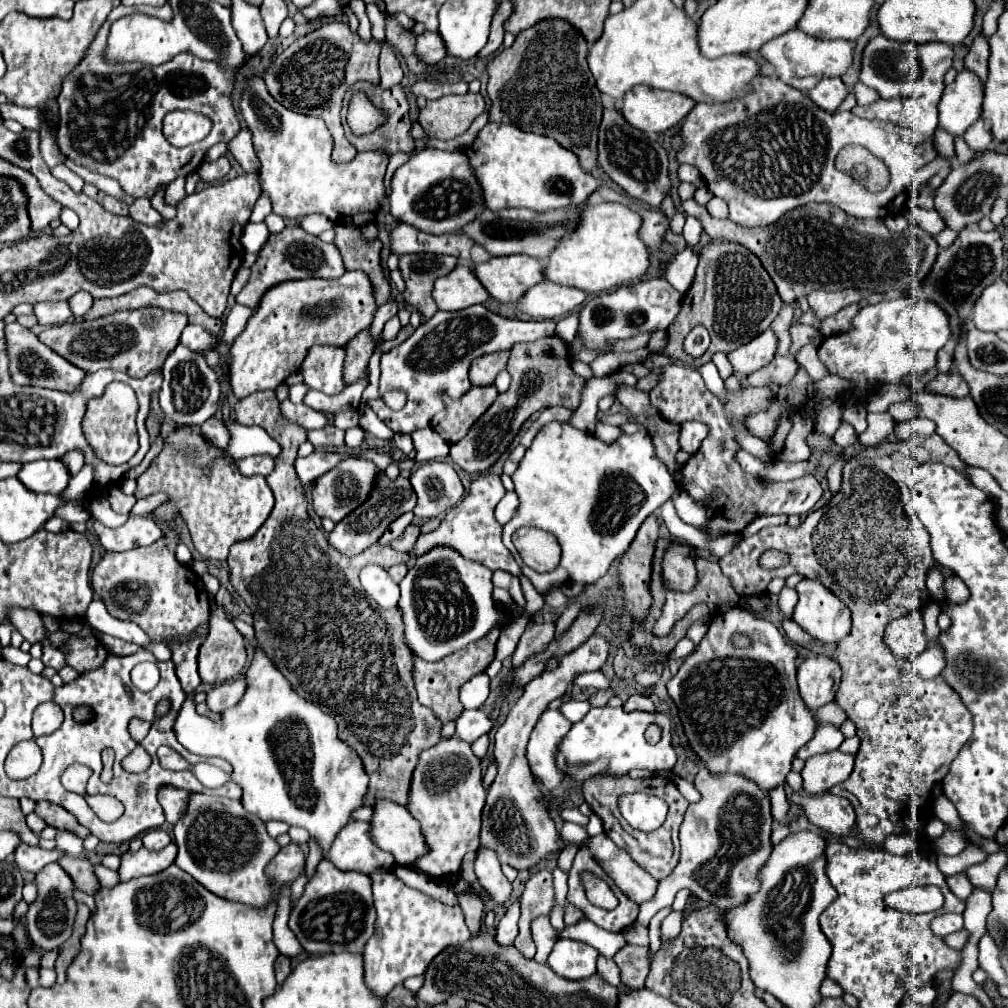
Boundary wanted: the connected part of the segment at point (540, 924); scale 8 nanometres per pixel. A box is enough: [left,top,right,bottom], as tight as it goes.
[532,917,558,963]

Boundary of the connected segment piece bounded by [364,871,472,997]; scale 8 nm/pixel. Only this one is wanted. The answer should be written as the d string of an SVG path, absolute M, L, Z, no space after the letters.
M376 871L370 879L378 919L376 931L364 947L364 981L374 995L386 997L404 979L422 975L428 963L448 943L462 943L472 933L464 923L464 913L460 907L450 907L404 885L390 871Z

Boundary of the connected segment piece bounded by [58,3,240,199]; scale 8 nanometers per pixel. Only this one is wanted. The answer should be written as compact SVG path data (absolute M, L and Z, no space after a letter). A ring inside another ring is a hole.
M164 3L162 7L120 5L108 15L80 63L62 81L58 95L58 145L60 151L76 165L114 177L130 197L138 199L140 195L152 197L154 189L162 183L168 185L176 177L194 173L208 149L216 143L228 143L240 131L240 123L230 103L236 73L222 71L212 61L198 61L194 55L180 53L158 67L140 63L108 67L102 63L110 23L132 11L142 11L164 21L172 19L170 3ZM172 109L190 109L208 115L214 123L210 135L188 147L172 147L162 135L162 117Z

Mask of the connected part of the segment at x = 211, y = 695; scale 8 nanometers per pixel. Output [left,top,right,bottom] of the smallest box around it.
[206,677,246,713]

